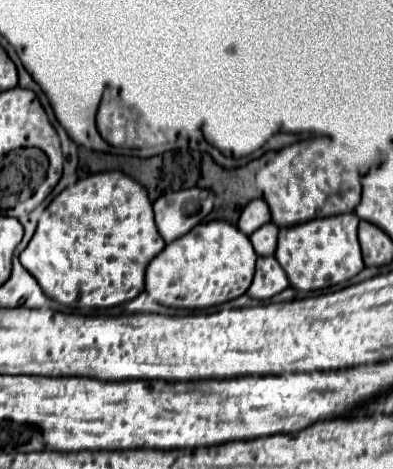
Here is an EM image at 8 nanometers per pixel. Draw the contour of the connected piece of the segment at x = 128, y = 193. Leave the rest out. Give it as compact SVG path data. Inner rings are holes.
M107 171L79 178L73 187L67 187L49 203L19 261L37 279L49 299L81 310L108 308L131 301L144 290L145 267L163 247L165 241L155 227L145 187L121 171Z

